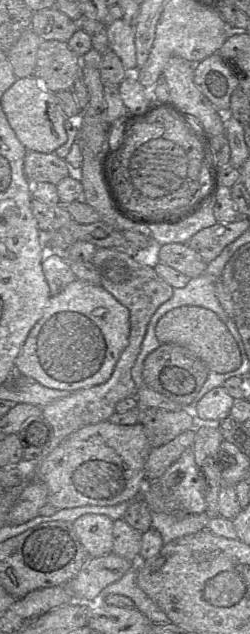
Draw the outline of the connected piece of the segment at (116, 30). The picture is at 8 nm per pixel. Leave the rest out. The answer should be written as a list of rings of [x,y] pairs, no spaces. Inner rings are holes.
[[[117,19],[107,24],[109,50],[115,52],[123,66],[129,72],[137,70],[136,49],[134,43],[134,27]]]

